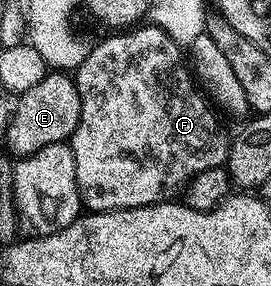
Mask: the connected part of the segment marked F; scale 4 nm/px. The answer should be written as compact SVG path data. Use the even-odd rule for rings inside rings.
M138 25L133 29L123 30L121 33L107 34L110 36L103 43L98 43L95 47L91 46L87 50L86 59L76 69L76 82L82 104L80 105L80 121L68 142L72 149L72 157L76 157L78 196L82 199L83 208L90 213L95 211L123 211L129 207L143 207L153 203L169 203L177 200L183 194L184 188L190 180L200 173L204 173L204 169L223 166L229 157L232 135L222 128L222 123L218 120L219 112L211 106L207 96L200 90L199 84L192 78L192 71L187 60L186 63L182 60L183 48L179 47L176 41L172 41L172 37L168 37L168 33L161 27L157 25L142 26Z

